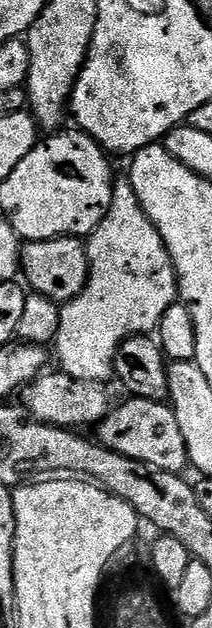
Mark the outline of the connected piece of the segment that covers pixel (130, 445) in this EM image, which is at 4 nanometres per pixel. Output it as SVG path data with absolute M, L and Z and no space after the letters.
M138 396L125 398L121 405L106 414L104 420L96 425L95 436L105 448L115 450L132 460L147 462L159 470L184 473L190 467L187 442L172 407L160 400L144 400Z

